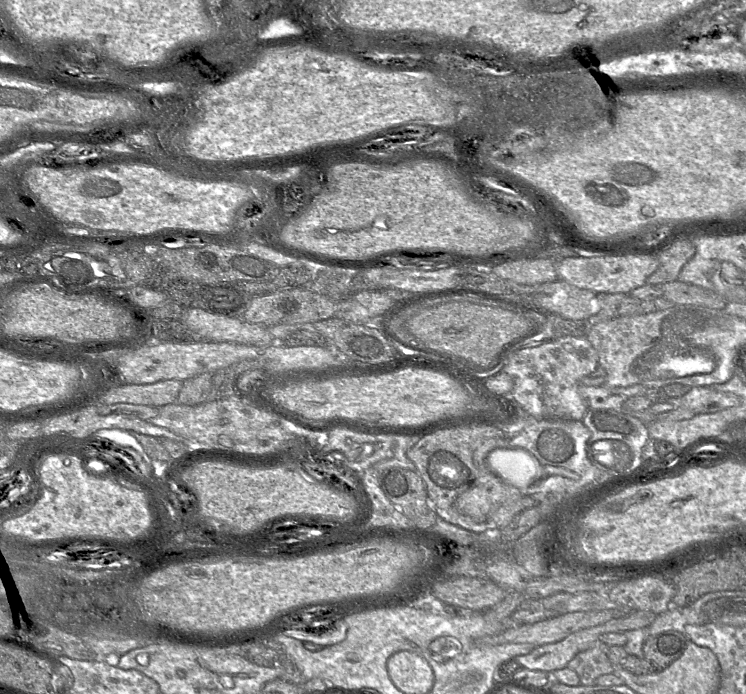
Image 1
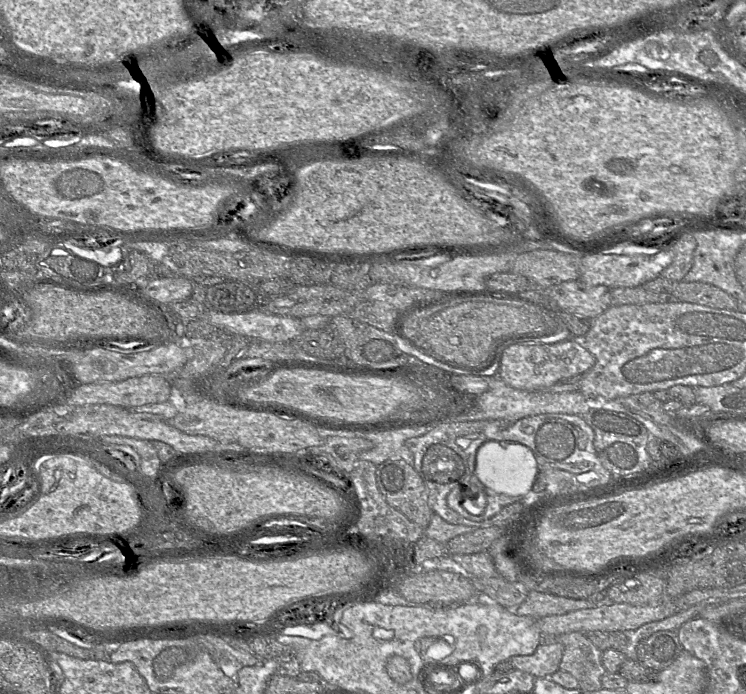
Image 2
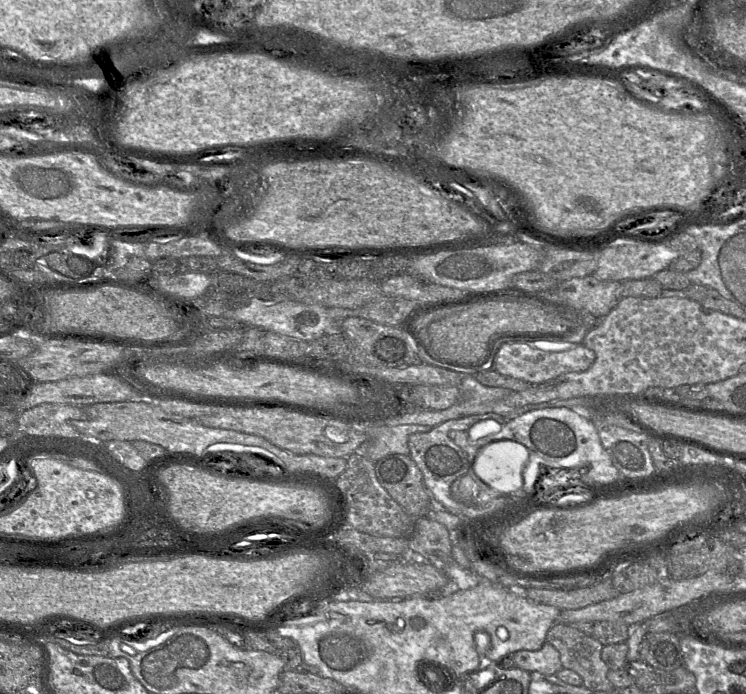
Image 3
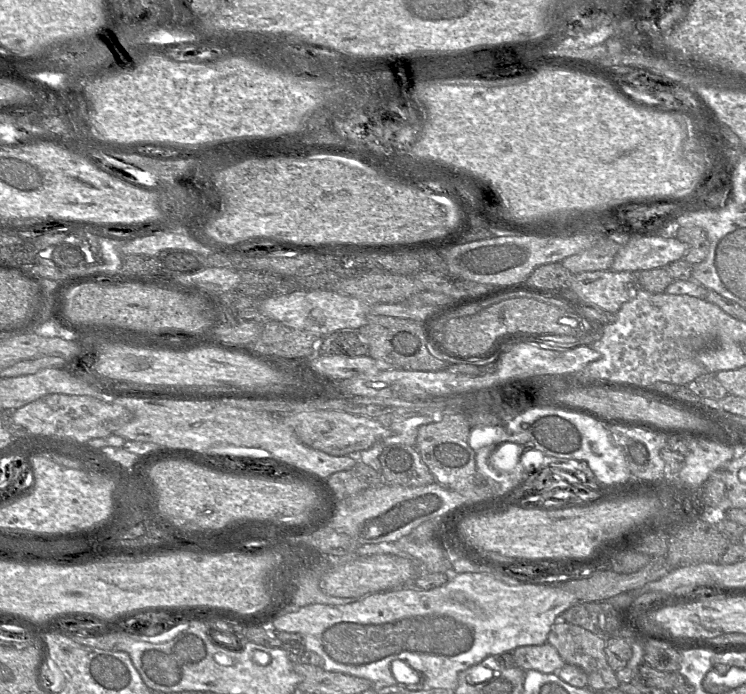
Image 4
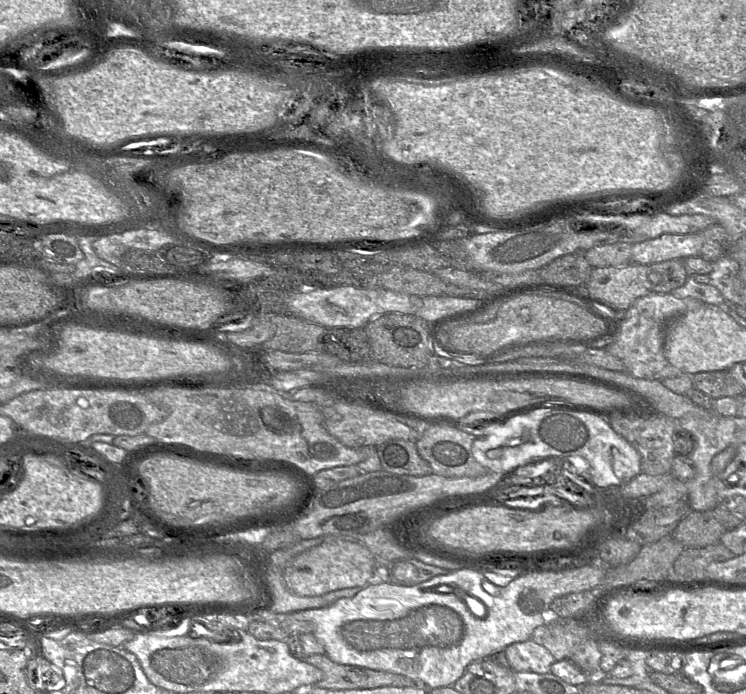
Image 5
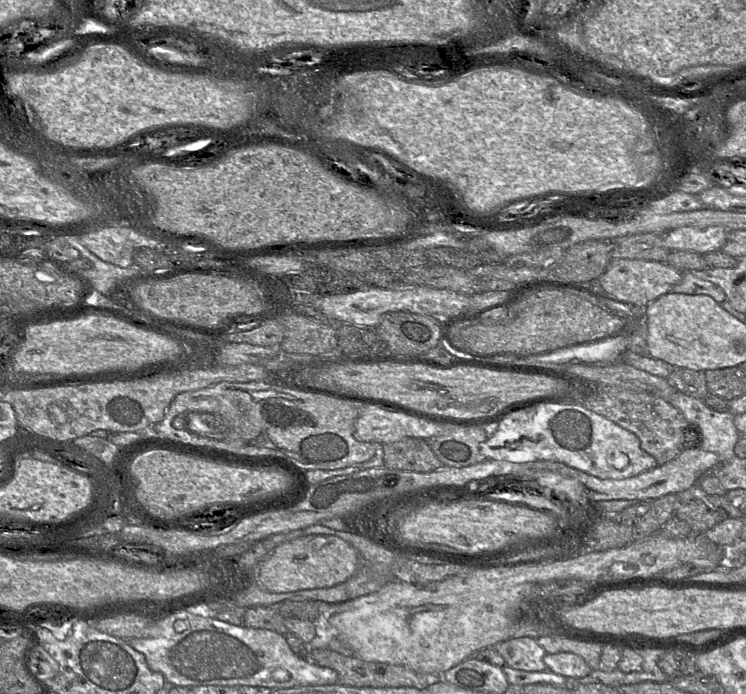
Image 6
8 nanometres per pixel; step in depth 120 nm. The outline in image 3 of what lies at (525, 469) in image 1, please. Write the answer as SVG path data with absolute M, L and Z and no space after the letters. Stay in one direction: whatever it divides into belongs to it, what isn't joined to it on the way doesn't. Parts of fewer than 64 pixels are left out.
M512 440L493 441L477 453L473 471L485 484L502 494L511 494L523 486L523 471L529 450Z

